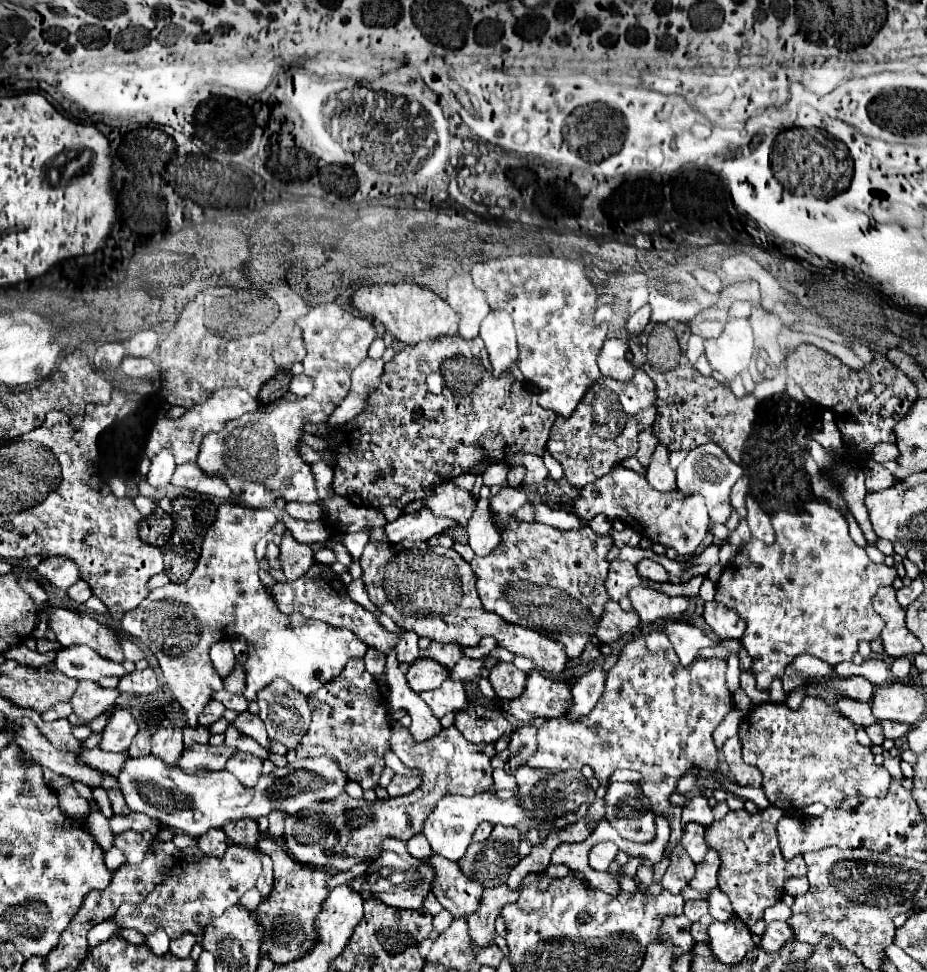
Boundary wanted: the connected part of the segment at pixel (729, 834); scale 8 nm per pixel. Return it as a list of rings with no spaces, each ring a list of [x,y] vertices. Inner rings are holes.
[[[778,807],[762,809],[754,815],[748,811],[728,811],[722,821],[716,821],[708,827],[706,841],[712,849],[718,851],[722,865],[718,875],[718,887],[728,895],[734,911],[746,919],[746,925],[752,927],[764,917],[764,909],[782,901],[784,883],[792,877],[804,877],[808,867],[802,857],[786,861],[778,847],[776,823],[784,815]]]

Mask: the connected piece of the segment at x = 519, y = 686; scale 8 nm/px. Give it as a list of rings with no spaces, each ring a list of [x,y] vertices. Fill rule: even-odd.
[[[498,663],[490,669],[488,681],[500,699],[516,699],[524,691],[526,673],[516,669],[512,663]]]

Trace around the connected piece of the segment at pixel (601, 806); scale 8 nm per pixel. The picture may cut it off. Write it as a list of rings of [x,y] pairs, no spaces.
[[[598,798],[588,809],[586,817],[601,820],[605,815],[605,808],[606,804],[604,798]]]

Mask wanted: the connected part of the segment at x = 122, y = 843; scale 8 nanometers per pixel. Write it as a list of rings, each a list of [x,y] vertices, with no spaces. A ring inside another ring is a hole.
[[[136,831],[118,833],[114,839],[114,845],[126,853],[128,863],[142,863],[144,853],[150,849],[150,843],[146,843],[142,839],[142,833],[136,833]]]

